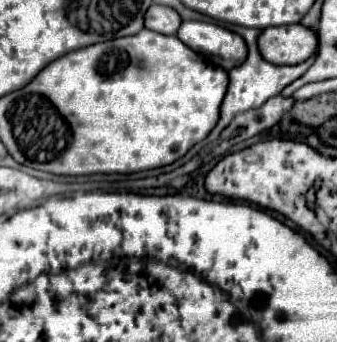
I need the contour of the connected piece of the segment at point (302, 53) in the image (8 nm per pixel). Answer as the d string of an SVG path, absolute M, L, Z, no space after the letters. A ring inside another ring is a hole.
M301 24L275 26L259 34L257 46L271 64L299 64L317 50L317 36Z

